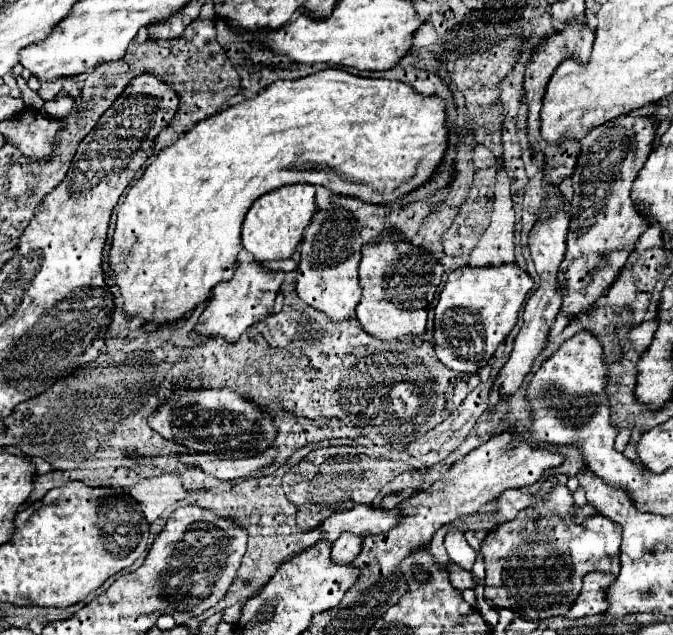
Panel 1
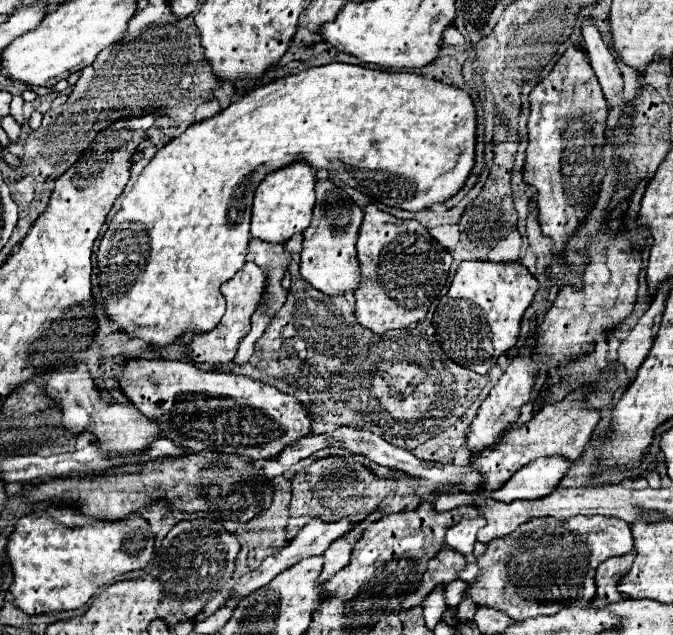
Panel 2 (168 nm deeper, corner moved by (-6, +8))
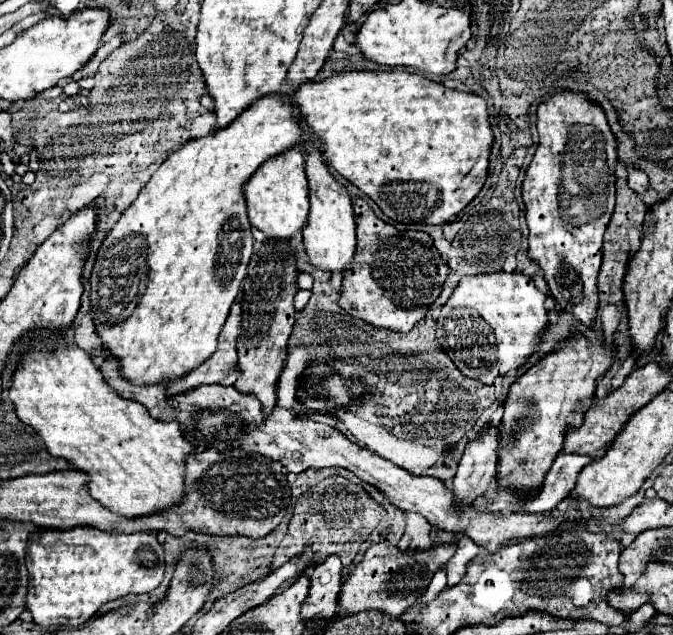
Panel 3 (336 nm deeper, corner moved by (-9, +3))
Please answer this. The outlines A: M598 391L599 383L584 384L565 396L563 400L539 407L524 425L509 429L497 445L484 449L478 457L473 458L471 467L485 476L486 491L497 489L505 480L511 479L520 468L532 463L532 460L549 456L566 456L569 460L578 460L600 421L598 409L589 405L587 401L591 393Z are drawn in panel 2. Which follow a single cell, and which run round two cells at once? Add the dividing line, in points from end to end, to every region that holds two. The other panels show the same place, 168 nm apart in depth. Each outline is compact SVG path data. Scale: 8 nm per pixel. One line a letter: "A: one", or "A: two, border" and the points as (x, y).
A: one

